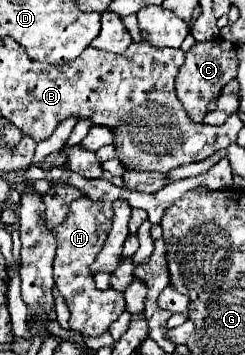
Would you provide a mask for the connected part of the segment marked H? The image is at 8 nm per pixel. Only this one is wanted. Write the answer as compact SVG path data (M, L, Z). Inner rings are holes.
M79 198L79 200L73 200L67 218L53 230L59 242L55 264L53 264L55 286L71 312L71 318L69 318L71 330L79 332L85 338L99 338L101 334L105 334L109 326L125 310L123 294L111 286L107 290L99 290L91 274L91 264L101 252L107 240L107 234L111 230L111 218L113 218L111 204L99 204L89 198Z

